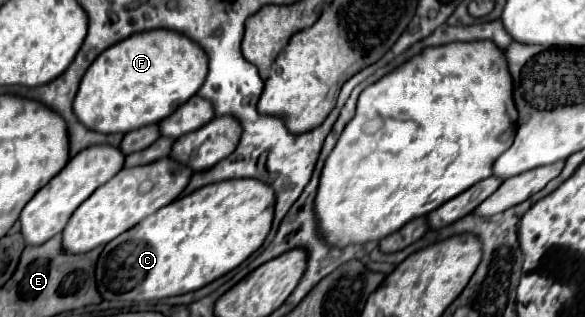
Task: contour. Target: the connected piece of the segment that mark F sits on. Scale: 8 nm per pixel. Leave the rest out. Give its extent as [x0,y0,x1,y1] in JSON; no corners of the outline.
[73,30,207,134]

